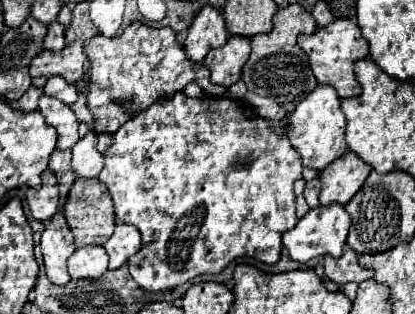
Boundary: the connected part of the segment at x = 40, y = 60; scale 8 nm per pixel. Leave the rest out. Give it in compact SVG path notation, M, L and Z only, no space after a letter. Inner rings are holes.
M76 40L68 46L64 46L60 52L48 52L44 50L38 54L30 64L30 76L62 76L68 82L78 82L84 78L84 74L90 72L90 60L82 52L84 42Z

